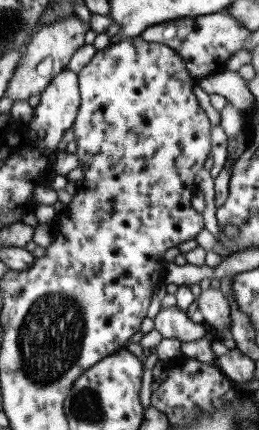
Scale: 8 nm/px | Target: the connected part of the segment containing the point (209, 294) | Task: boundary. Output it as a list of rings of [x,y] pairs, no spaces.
[[[208,287],[201,290],[194,302],[207,328],[230,328],[230,308],[220,289]]]

